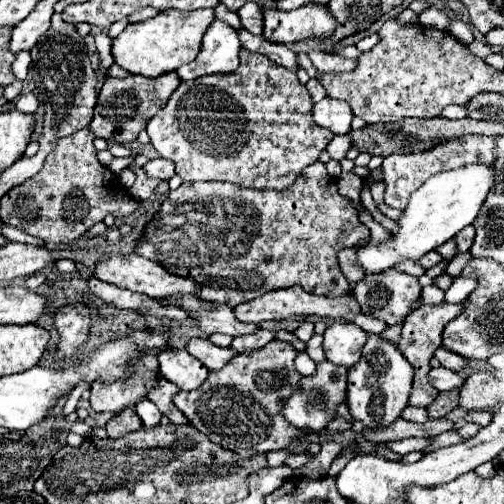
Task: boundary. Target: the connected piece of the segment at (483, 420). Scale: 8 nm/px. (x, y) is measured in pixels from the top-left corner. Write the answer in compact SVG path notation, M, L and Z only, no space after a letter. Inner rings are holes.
M470 411L466 415L466 421L478 423L478 425L488 425L492 421L492 411Z

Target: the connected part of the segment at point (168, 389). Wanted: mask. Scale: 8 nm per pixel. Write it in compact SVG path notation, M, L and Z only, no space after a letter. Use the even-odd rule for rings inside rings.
M158 375L158 385L154 387L154 391L148 393L148 399L154 401L158 405L158 409L172 421L172 423L188 423L186 417L176 409L176 405L172 403L172 395L176 395L180 389L174 387L174 383L166 381L162 375Z

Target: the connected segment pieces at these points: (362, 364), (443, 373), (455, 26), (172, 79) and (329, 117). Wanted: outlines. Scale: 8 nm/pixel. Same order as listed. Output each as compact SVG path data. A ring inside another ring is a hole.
M370 335L362 349L362 359L348 369L348 409L350 415L362 421L366 427L386 427L396 421L402 409L408 405L408 395L412 387L414 369L402 357L396 343L384 339L382 335Z
M444 367L430 369L428 379L438 391L450 391L454 387L462 387L464 385L464 379L456 371L450 371L450 369L444 369Z
M450 19L450 27L448 27L448 33L452 37L456 37L460 43L466 43L470 45L474 41L474 35L470 31L470 25L464 23L464 21L458 21L458 19Z
M166 73L158 77L142 77L142 75L128 75L124 79L106 77L102 89L98 91L98 103L94 109L94 119L90 129L96 137L106 139L108 143L130 145L138 139L138 133L146 129L146 123L166 105L172 91L180 85L178 75Z
M324 97L322 101L318 101L312 109L312 115L320 127L330 129L332 133L348 133L350 121L354 117L346 101L332 99L332 97Z

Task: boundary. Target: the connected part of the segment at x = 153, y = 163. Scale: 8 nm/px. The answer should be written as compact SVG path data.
M156 157L156 159L150 159L144 167L144 173L152 179L160 179L160 181L168 181L172 175L174 175L174 163L172 161L166 161L164 157Z

